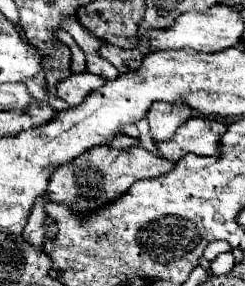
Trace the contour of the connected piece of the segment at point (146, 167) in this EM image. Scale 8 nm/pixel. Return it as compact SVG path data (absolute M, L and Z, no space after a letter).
M104 145L98 149L88 149L86 153L82 153L82 157L76 157L70 165L62 165L62 169L58 169L58 173L54 173L54 177L50 179L48 197L52 201L70 205L70 209L74 211L92 211L120 197L126 189L130 189L134 181L160 177L162 173L168 173L172 167L174 161L156 157L140 145L130 149L114 149Z

